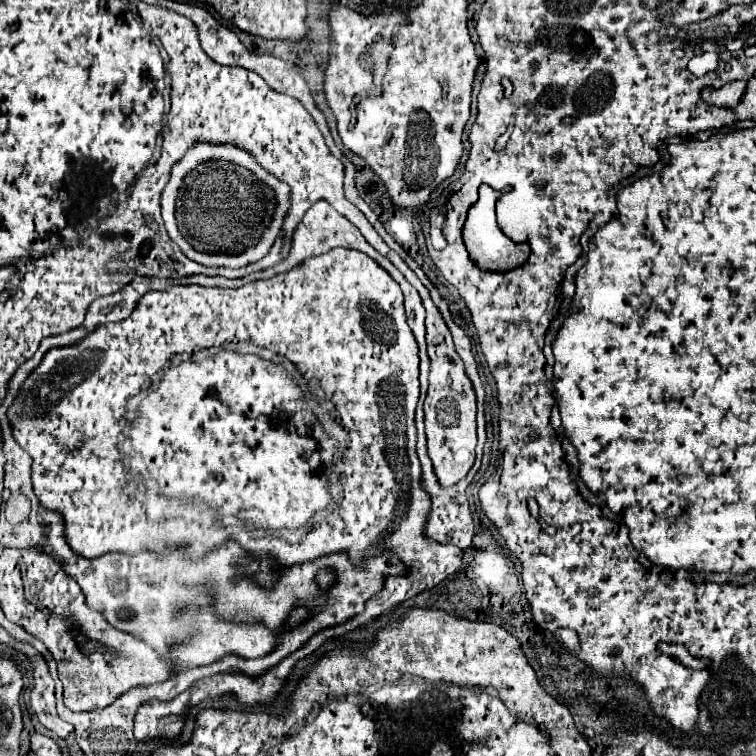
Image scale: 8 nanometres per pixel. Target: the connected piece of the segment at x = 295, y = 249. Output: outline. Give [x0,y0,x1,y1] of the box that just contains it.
[248,201,404,287]

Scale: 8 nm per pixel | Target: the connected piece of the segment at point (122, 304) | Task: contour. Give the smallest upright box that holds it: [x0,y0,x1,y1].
[6,275,224,401]

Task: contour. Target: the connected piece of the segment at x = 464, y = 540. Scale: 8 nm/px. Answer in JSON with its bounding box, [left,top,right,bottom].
[416,423,478,549]

